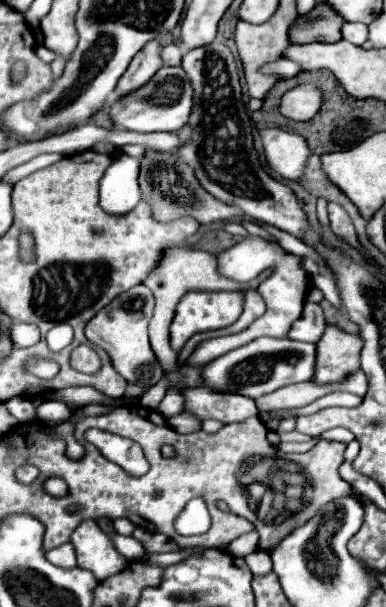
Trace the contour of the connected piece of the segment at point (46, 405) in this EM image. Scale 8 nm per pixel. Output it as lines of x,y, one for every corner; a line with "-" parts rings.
42,402
36,408
36,414
46,426
56,426
60,422
66,422
72,416
72,410
62,402

